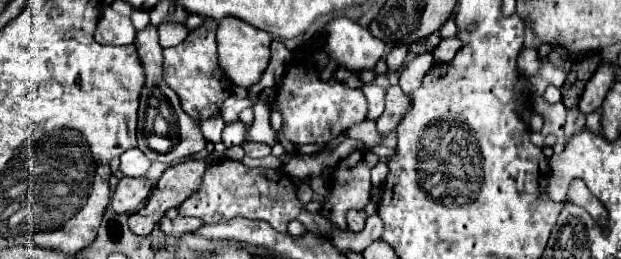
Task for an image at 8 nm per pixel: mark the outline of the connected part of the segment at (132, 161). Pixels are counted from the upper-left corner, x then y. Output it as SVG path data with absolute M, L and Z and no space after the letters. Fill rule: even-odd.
M137 147L121 155L121 173L125 173L127 177L143 177L149 171L149 165L151 161Z

